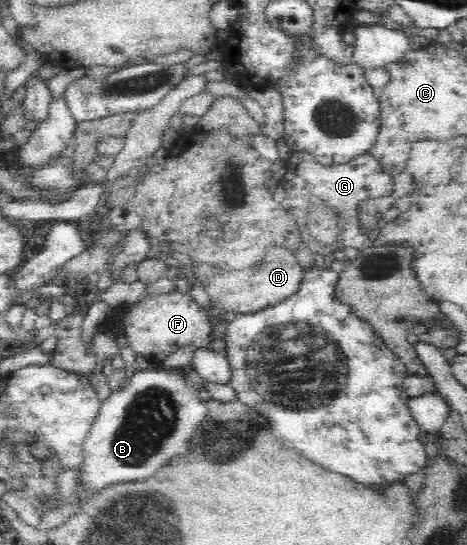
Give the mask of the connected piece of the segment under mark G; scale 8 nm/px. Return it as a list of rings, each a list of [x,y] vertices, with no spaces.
[[[293,151],[291,157],[286,161],[286,172],[278,180],[278,184],[283,186],[285,197],[280,205],[287,211],[299,226],[307,220],[306,206],[307,198],[311,195],[319,196],[327,201],[329,205],[337,207],[340,214],[348,220],[344,225],[343,241],[333,246],[333,250],[343,251],[346,248],[358,249],[358,251],[371,247],[380,234],[380,225],[375,228],[364,230],[362,220],[359,219],[359,204],[381,198],[381,196],[391,196],[393,192],[393,177],[383,170],[383,165],[371,154],[363,154],[347,164],[333,164],[333,166],[321,166],[308,152]]]

